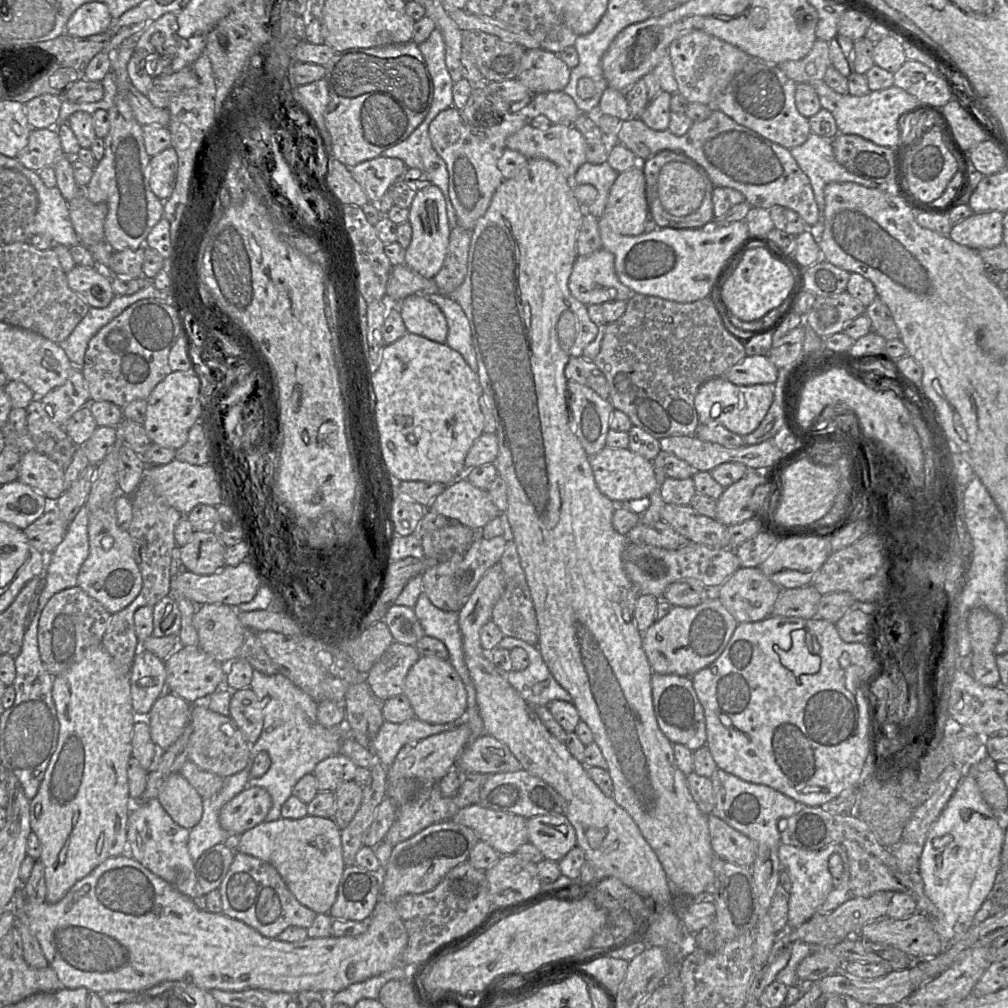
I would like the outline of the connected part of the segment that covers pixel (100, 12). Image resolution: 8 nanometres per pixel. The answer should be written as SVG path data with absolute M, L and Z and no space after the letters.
M89 2L79 7L70 17L66 25L66 34L74 37L88 37L106 32L112 25L106 4Z

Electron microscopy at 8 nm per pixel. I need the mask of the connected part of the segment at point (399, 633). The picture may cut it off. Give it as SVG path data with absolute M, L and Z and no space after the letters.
M393 605L386 613L383 621L396 642L414 646L418 640L425 636L413 608Z

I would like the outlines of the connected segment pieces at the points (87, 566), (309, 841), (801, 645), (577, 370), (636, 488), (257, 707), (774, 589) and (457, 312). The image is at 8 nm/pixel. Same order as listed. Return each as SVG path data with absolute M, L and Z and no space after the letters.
M114 500L89 513L88 539L89 555L79 570L77 586L114 614L128 606L142 588L142 576L134 558L133 541L128 531L117 524Z
M307 815L300 819L281 817L272 822L263 821L240 835L238 851L256 857L275 867L299 903L313 910L316 914L329 913L337 898L338 885L345 869L341 829L333 819Z
M805 629L793 630L791 632L792 646L789 650L774 646L774 651L778 654L782 664L797 677L801 674L816 673L821 664L820 656L810 651L810 648L815 648L814 642L816 641L810 640L808 646L807 635Z
M583 356L572 357L565 367L565 377L594 390L602 399L610 397L609 387L604 374L593 360Z
M606 446L596 455L589 457L589 462L598 489L615 503L649 497L656 487L653 462L628 448Z
M250 688L232 691L230 717L236 723L244 739L254 744L260 737L263 724L263 706L255 692Z
M741 567L712 593L739 624L771 615L781 590L759 567Z
M445 294L423 296L435 303L447 320L448 333L445 343L450 348L459 352L469 367L477 374L478 364L472 343L471 328L462 307Z

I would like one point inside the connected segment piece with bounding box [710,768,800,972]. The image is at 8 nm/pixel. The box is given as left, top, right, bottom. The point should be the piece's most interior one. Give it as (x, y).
(758, 811)

